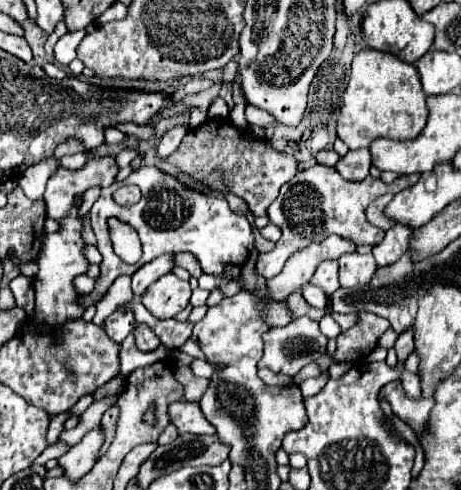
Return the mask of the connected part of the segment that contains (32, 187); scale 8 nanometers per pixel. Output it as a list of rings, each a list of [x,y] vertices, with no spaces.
[[[54,156],[40,160],[38,164],[30,166],[20,178],[18,184],[24,190],[24,194],[44,194],[48,178],[58,170],[58,160]]]

